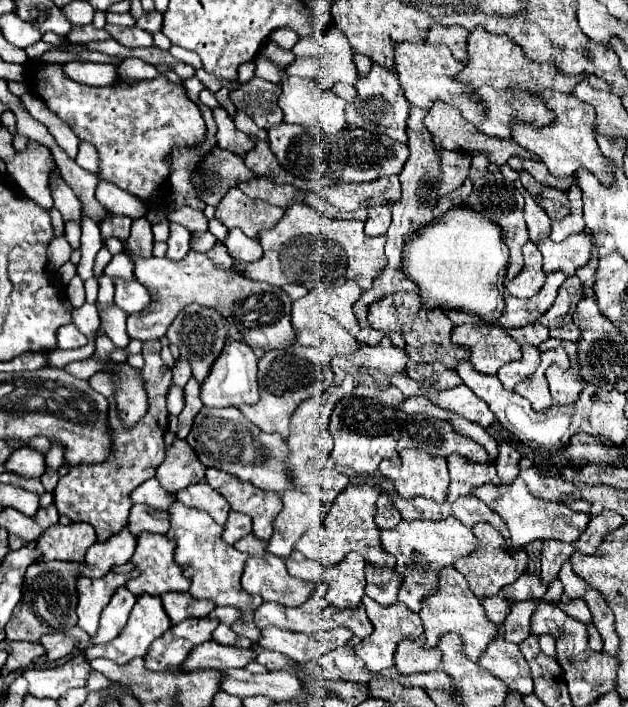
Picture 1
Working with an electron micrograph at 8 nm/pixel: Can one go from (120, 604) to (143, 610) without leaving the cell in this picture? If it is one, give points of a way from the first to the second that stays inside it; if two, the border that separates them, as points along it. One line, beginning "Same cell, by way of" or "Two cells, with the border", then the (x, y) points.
Two cells, with the border (87, 645), (108, 644), (111, 640), (117, 638), (125, 629), (131, 610), (135, 606), (138, 597)

